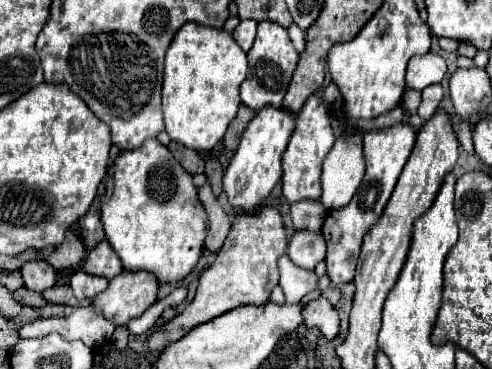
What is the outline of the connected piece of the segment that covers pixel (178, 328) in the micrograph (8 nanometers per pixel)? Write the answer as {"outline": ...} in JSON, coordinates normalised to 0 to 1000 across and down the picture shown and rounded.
{"outline":[[[528,561],[516,577],[480,577],[455,669],[439,686],[439,707],[411,740],[398,805],[354,864],[321,881],[297,919],[305,957],[321,957],[337,930],[370,919],[390,886],[419,875],[488,827],[537,827],[549,810],[549,789],[565,772],[565,696],[581,686],[581,637],[569,577],[557,561]]]}

